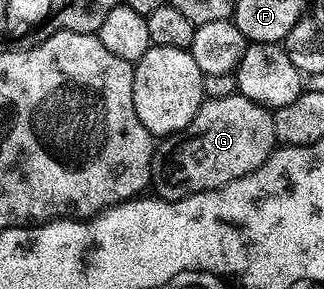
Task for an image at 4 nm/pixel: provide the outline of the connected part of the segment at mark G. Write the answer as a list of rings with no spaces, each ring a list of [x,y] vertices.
[[[241,95],[204,99],[185,130],[160,139],[151,163],[150,187],[161,200],[180,200],[213,190],[257,170],[275,151],[273,115]]]

